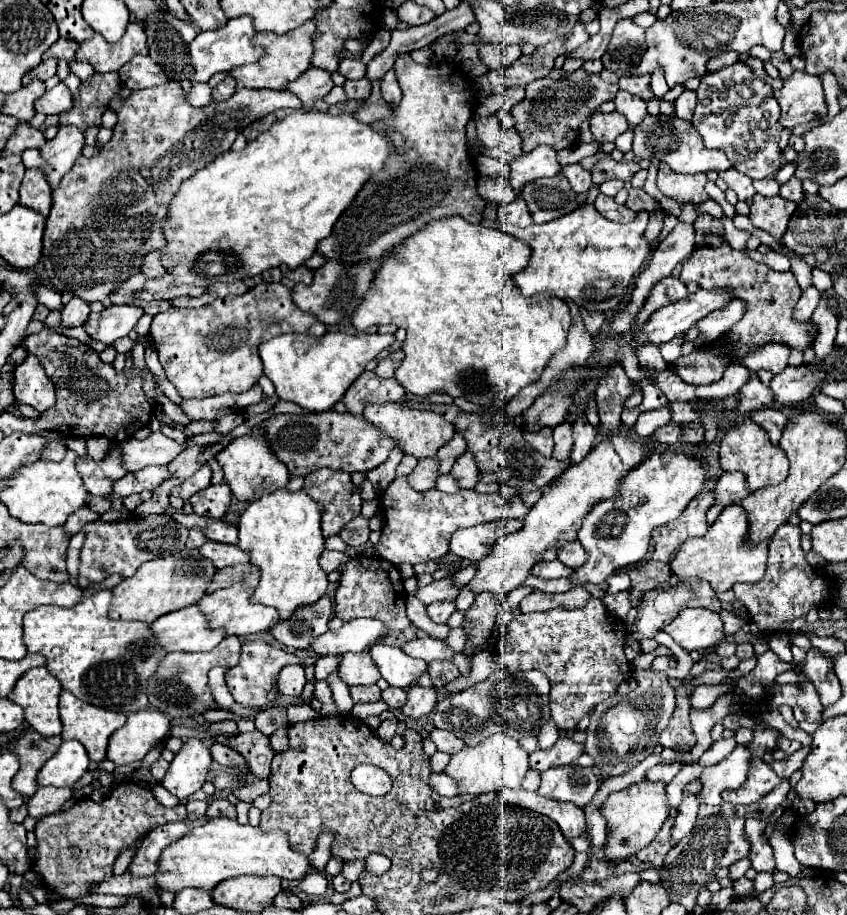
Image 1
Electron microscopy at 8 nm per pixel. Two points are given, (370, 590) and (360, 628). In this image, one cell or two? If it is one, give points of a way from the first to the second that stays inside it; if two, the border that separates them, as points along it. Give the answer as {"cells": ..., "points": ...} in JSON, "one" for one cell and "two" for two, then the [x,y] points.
{"cells":"two","points":[[344,622],[363,617],[375,618],[383,622],[388,627],[388,634],[376,640],[375,643]]}

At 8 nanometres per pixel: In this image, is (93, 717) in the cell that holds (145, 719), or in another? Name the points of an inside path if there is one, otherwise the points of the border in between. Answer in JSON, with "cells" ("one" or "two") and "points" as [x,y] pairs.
{"cells":"two","points":[[106,759],[109,739],[116,730],[119,730],[126,724],[127,713]]}

